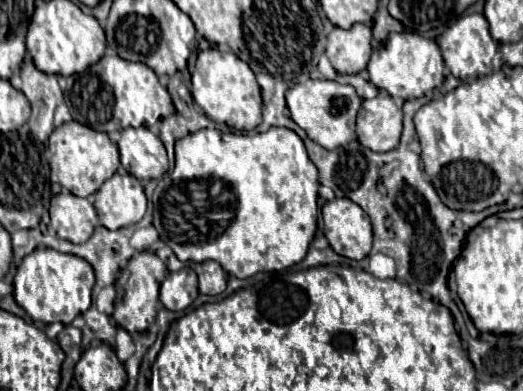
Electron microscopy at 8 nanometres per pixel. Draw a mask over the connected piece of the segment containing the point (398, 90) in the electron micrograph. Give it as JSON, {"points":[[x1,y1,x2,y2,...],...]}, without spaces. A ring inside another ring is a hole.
{"points":[[392,33,370,57,368,63,370,81,378,87,388,91,392,97,412,99,424,97,428,91,436,89,444,81,444,61,436,41,424,39,416,33]]}

